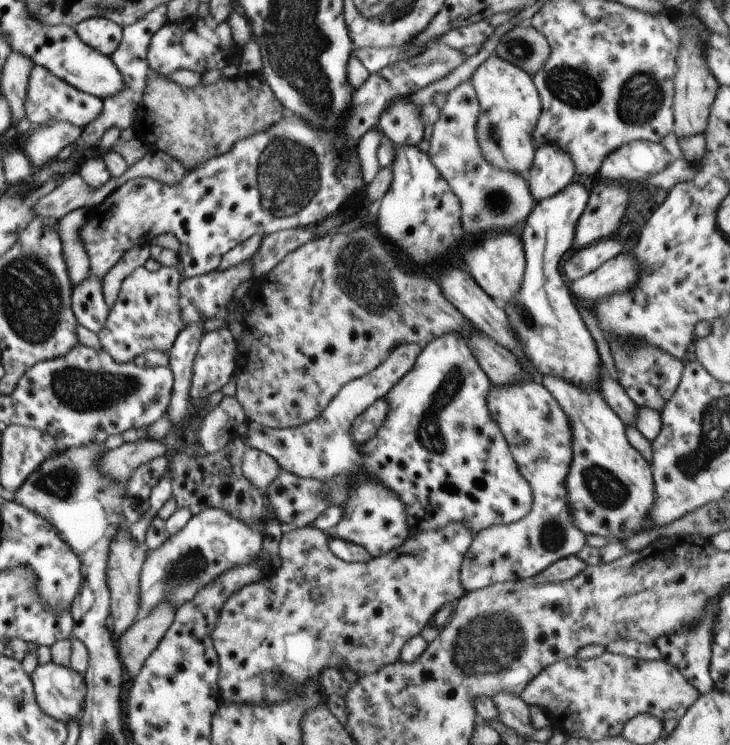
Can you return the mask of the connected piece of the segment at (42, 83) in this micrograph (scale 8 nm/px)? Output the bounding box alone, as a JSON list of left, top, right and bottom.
[23,65,103,130]

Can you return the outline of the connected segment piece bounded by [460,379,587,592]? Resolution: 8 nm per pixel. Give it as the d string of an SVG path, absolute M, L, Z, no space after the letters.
M522 380L508 386L491 384L488 410L502 431L520 474L532 488L532 512L509 525L492 526L473 536L460 569L464 591L472 592L491 584L530 579L557 560L578 554L586 538L574 526L566 500L566 476L572 464L572 430L558 401L538 381Z

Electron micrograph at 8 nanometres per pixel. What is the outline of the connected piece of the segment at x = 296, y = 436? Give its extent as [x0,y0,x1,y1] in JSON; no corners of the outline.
[237,344,423,558]

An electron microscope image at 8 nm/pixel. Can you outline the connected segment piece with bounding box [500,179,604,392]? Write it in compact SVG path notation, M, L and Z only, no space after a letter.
M574 180L556 196L536 202L522 224L518 237L522 241L526 268L518 294L500 308L506 310L512 332L522 344L524 356L542 375L564 378L572 384L590 386L600 392L602 360L590 332L572 300L569 283L560 274L560 260L570 253L576 224L588 206L587 182Z

